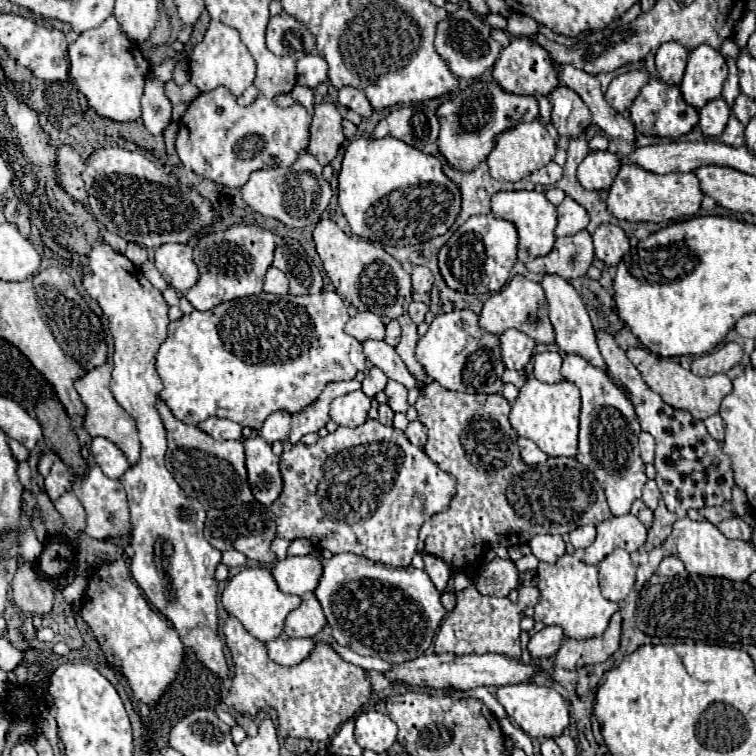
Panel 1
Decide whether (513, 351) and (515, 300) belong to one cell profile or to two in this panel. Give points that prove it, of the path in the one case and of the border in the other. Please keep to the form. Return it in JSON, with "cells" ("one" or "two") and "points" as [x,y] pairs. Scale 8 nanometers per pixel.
{"cells":"two","points":[[499,336],[508,329],[514,328],[535,339],[537,344]]}

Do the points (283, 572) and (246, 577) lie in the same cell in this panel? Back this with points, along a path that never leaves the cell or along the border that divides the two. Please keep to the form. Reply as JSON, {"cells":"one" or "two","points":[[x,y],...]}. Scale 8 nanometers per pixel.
{"cells":"two","points":[[270,567],[273,578],[276,580],[277,586],[280,587],[280,591],[290,595],[298,595],[298,597],[302,598]]}

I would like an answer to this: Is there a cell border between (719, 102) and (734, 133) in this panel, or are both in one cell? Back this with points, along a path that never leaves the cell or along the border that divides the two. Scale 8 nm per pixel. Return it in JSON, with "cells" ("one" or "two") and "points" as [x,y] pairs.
{"cells":"two","points":[[718,139],[719,136],[724,132],[724,129],[726,128],[726,125],[728,124],[729,118],[731,117],[732,113]]}

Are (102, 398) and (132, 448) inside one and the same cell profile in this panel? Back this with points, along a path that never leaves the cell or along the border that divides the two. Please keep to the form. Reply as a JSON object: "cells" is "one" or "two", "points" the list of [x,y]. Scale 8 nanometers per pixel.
{"cells":"one","points":[[108,426]]}

